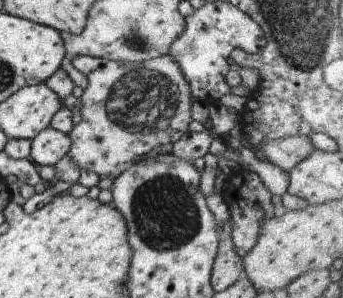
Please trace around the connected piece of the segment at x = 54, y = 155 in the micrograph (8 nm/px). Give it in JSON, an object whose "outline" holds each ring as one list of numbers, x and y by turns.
{"outline":[[48,127,31,141,30,160,41,168,55,166,70,151,68,135]]}

